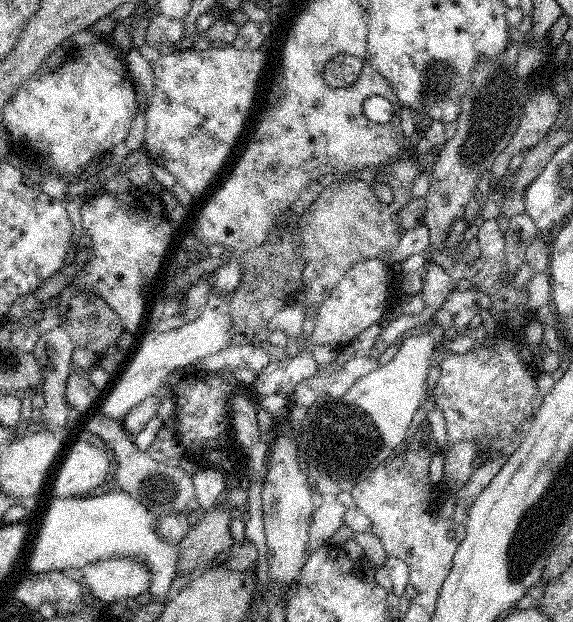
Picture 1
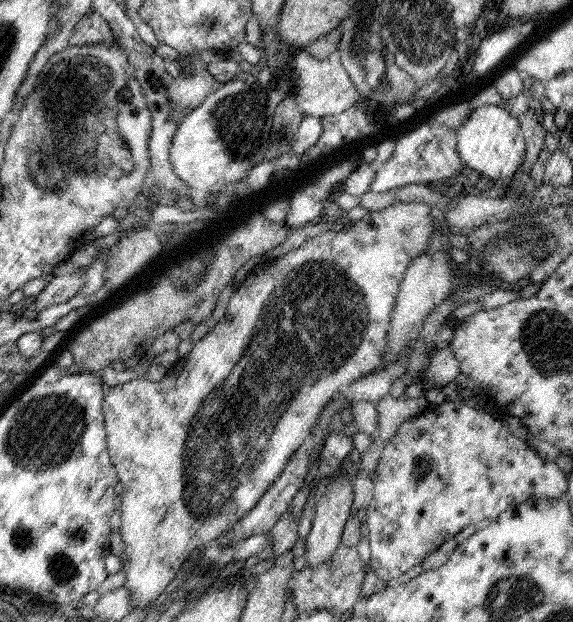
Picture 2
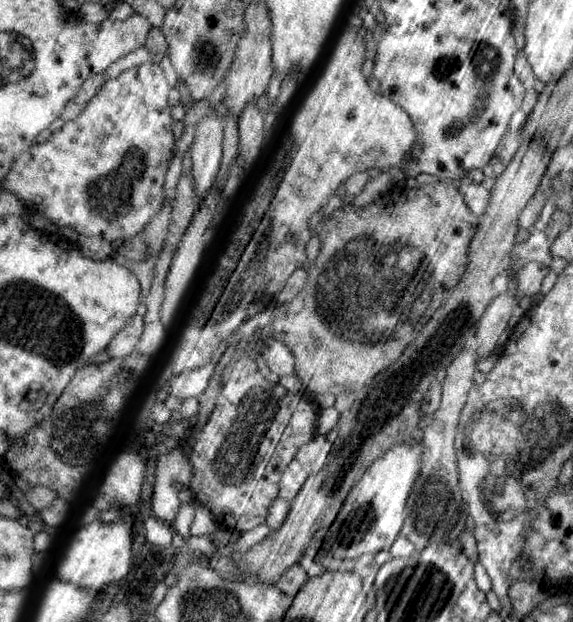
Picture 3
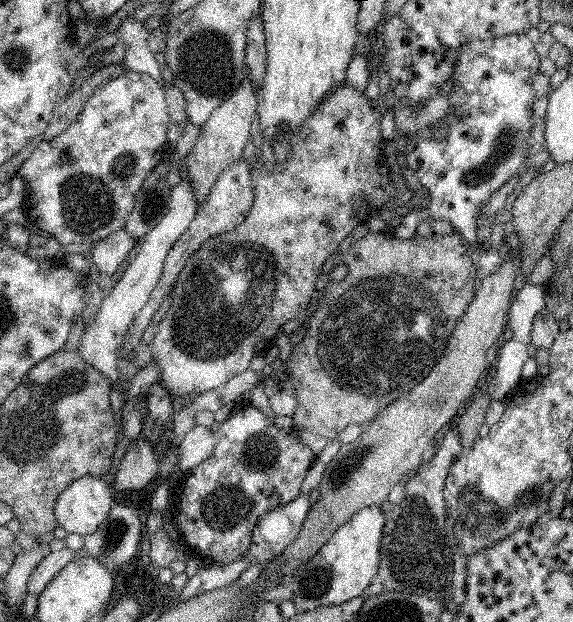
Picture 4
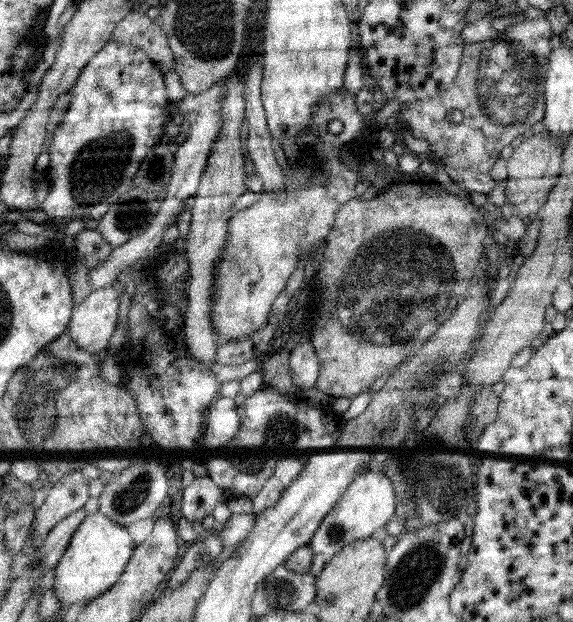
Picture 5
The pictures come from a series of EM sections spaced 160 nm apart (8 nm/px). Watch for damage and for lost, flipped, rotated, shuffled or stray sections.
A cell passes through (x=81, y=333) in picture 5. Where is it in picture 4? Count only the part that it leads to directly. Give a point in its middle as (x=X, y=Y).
(x=100, y=345)

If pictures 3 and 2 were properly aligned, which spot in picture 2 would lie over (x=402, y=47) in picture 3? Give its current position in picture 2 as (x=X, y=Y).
(x=91, y=508)

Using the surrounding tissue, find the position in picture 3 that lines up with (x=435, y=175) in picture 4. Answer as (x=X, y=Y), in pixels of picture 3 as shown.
(x=418, y=121)

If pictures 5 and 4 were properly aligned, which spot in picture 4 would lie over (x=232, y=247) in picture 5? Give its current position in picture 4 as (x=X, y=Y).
(x=226, y=280)

